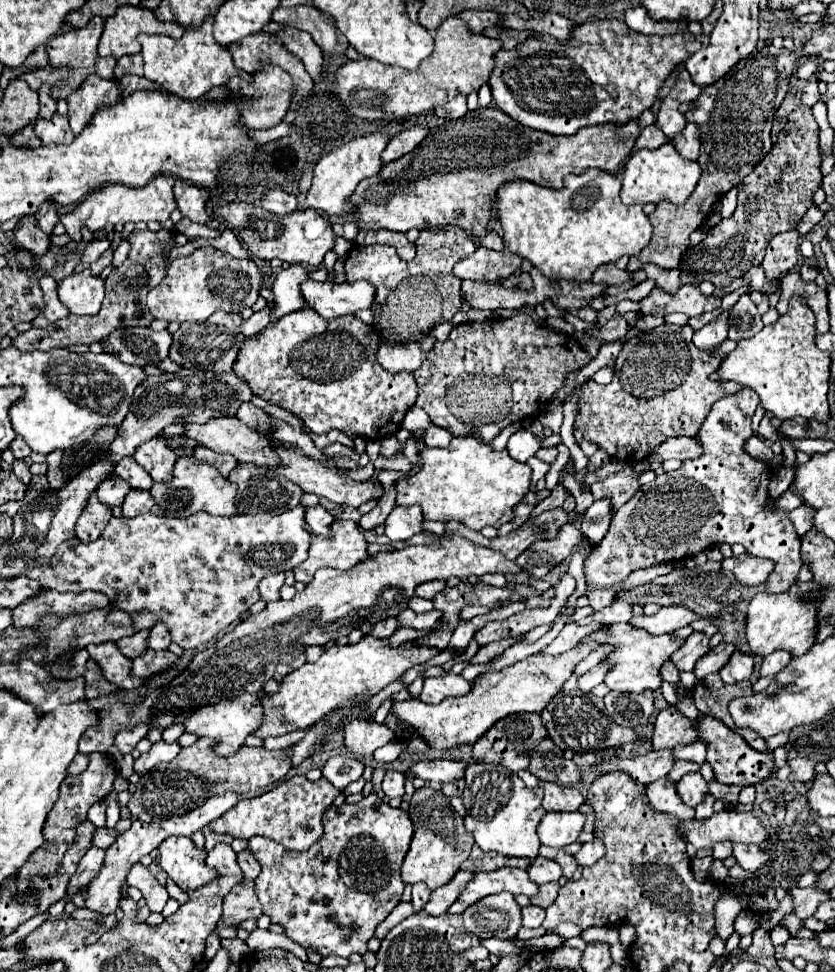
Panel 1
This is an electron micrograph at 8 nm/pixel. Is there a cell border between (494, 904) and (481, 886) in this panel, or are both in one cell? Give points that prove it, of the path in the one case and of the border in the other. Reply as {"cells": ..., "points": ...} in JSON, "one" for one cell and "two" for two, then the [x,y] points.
{"cells":"two","points":[[462,914],[470,905],[486,898],[488,895],[510,891],[515,896]]}

